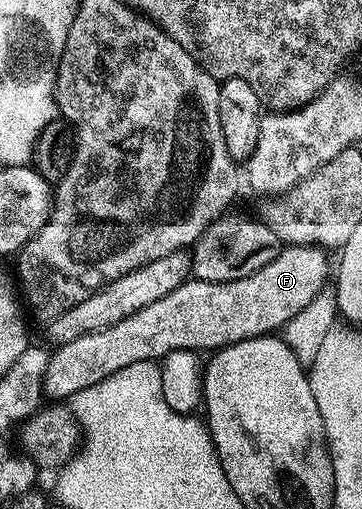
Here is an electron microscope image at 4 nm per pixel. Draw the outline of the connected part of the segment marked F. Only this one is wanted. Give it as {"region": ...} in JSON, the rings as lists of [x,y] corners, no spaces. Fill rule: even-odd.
{"region":[[[287,245],[277,253],[277,257],[273,257],[273,261],[269,261],[269,265],[261,265],[257,273],[249,273],[249,277],[241,277],[237,281],[214,283],[194,277],[188,278],[186,283],[177,285],[177,289],[173,289],[171,293],[164,295],[158,301],[153,301],[152,305],[143,306],[137,313],[130,314],[117,325],[106,327],[105,330],[81,334],[73,341],[60,344],[55,349],[56,352],[53,351],[48,358],[43,377],[44,394],[50,400],[65,401],[74,398],[81,389],[91,388],[118,369],[136,364],[137,361],[157,361],[169,353],[181,353],[181,351],[214,353],[219,348],[227,347],[237,341],[278,332],[328,286],[333,263],[332,260],[331,263],[327,260],[327,255],[328,252],[320,246]]]}

